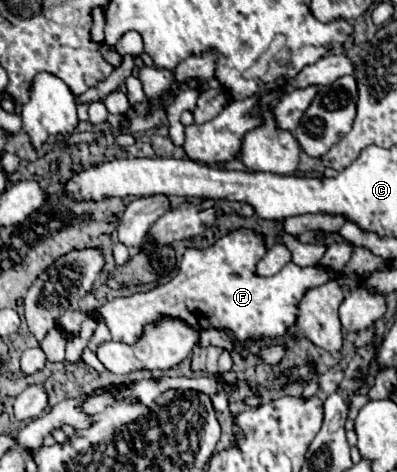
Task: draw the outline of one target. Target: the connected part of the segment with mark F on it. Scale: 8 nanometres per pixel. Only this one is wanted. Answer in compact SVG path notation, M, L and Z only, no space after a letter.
M246 228L230 230L204 250L188 248L182 254L178 274L168 284L156 286L148 292L132 294L128 298L114 298L102 304L96 312L64 310L56 318L56 326L72 336L78 336L86 318L100 316L114 342L136 344L142 338L146 324L154 324L162 318L178 318L194 330L204 330L210 326L218 330L230 330L240 344L254 342L258 338L280 338L290 326L296 324L298 304L306 290L340 278L340 274L330 268L326 270L320 264L302 268L294 262L288 262L276 276L264 278L256 274L256 264L264 254L266 242L262 234Z

